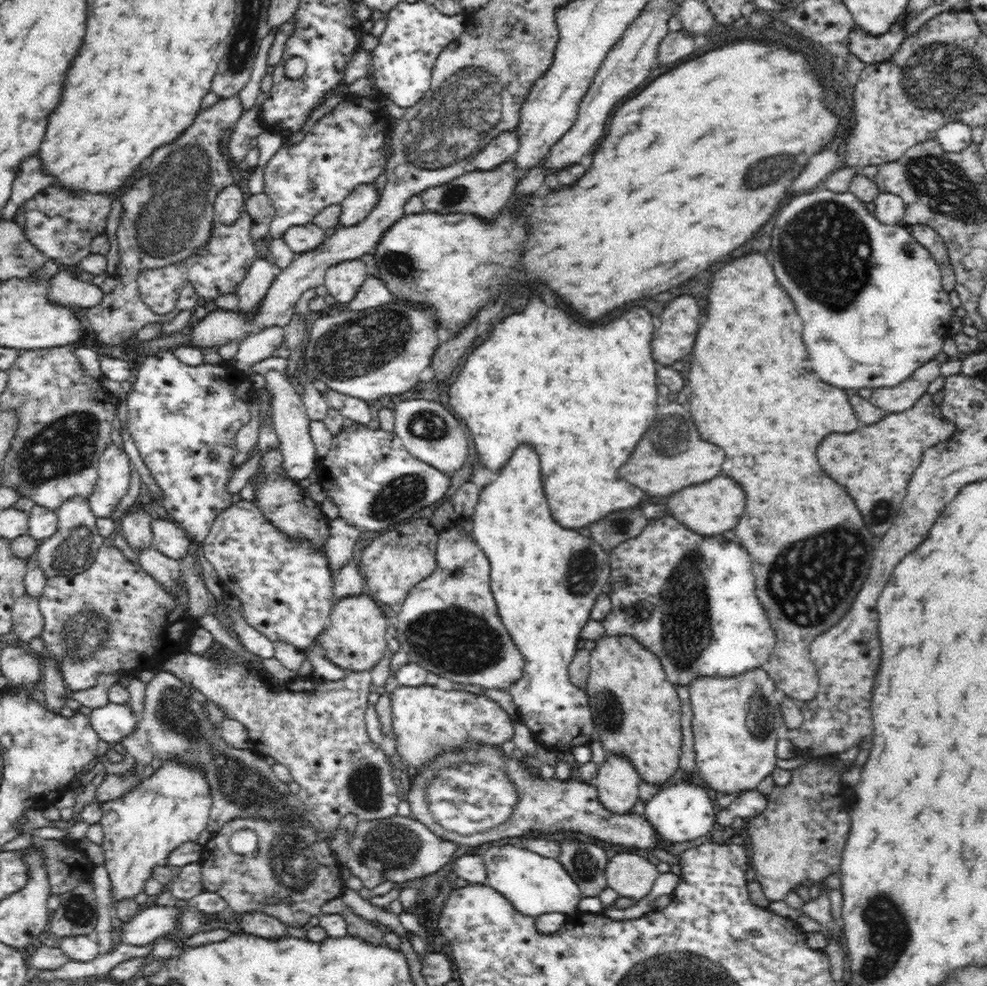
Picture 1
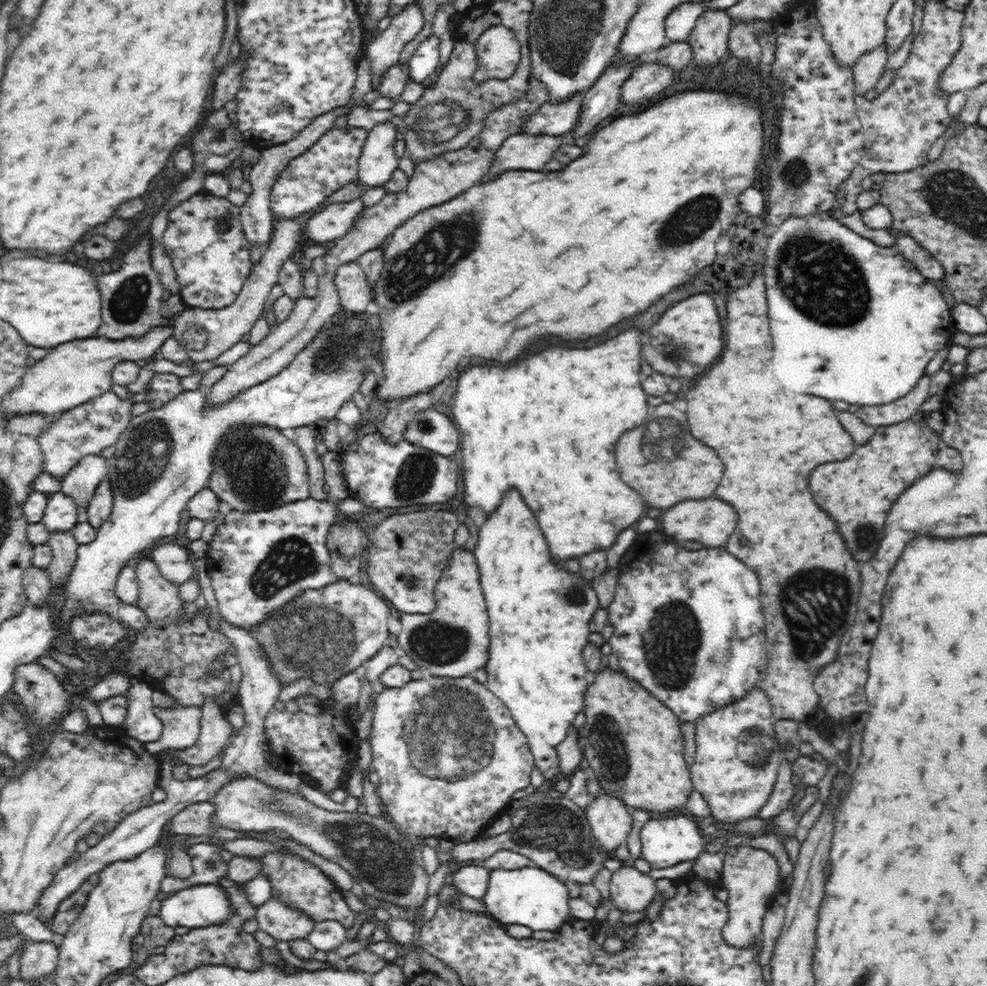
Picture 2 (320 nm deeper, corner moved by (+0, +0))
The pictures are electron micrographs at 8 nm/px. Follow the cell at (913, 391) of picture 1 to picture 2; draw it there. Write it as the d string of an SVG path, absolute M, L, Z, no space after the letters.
M924 375L915 384L914 388L906 396L880 406L860 406L856 410L856 416L866 424L874 427L890 426L912 418L920 406L928 398L930 376Z

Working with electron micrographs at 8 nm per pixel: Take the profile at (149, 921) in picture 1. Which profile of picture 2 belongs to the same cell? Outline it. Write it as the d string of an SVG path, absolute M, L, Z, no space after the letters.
M220 883L196 884L161 902L160 917L172 928L190 929L225 924L235 914Z

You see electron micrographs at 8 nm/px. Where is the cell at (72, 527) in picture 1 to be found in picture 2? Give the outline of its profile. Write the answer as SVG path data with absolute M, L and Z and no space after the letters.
M101 455L84 456L61 480L62 493L72 497L78 507L78 523L87 522L87 506L98 484L106 479L108 460Z

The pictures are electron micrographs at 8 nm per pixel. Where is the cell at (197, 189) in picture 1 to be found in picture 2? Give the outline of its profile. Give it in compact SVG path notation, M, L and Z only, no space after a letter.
M149 231L123 256L121 267L110 275L96 277L101 294L102 325L96 337L122 341L148 335L154 328L164 324L160 307L164 301L164 287L157 272L152 268Z

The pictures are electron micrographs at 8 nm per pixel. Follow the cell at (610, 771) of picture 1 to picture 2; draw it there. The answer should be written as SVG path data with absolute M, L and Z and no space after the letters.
M601 793L585 809L592 834L602 851L616 851L630 837L633 817L622 800Z

